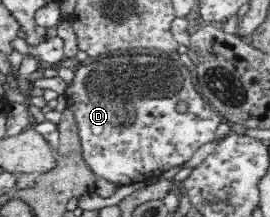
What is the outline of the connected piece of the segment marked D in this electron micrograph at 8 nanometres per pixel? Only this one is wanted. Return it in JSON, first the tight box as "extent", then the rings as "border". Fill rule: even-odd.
{"extent":[64,52,223,188],"border":[[[136,52],[127,56],[105,55],[88,61],[75,72],[71,85],[64,93],[66,106],[74,112],[85,163],[97,178],[105,178],[116,188],[145,182],[173,166],[186,164],[198,148],[217,140],[215,132],[223,118],[211,105],[206,104],[191,80],[189,70],[182,63],[169,60],[167,55],[151,52]],[[179,100],[187,102],[188,111],[179,113],[175,109]]]}

